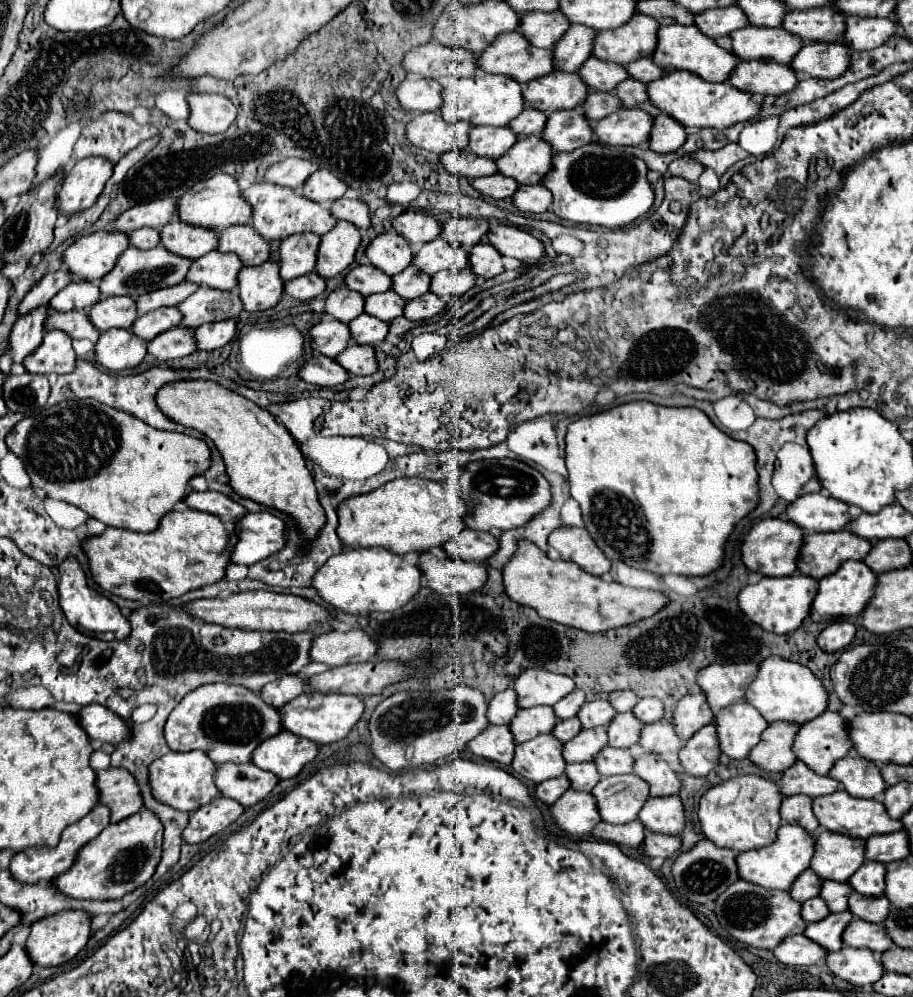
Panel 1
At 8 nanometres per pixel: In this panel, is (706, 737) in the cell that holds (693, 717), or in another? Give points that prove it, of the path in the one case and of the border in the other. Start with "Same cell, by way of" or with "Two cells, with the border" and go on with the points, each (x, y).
Two cells, with the border (686, 741), (689, 740), (689, 738), (691, 738), (691, 736), (693, 736), (695, 732), (701, 730), (703, 726), (707, 726), (707, 724), (716, 724)

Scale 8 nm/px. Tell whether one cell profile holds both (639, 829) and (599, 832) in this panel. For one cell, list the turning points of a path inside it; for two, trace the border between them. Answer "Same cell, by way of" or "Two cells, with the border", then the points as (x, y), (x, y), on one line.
Same cell, by way of (619, 829)

